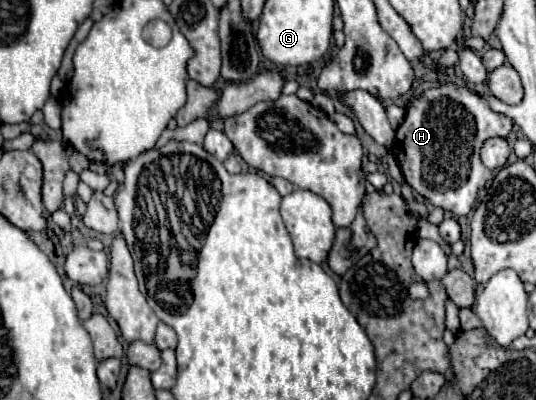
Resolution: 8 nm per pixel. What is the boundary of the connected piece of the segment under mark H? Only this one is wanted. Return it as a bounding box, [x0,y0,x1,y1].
[392,84,512,216]

